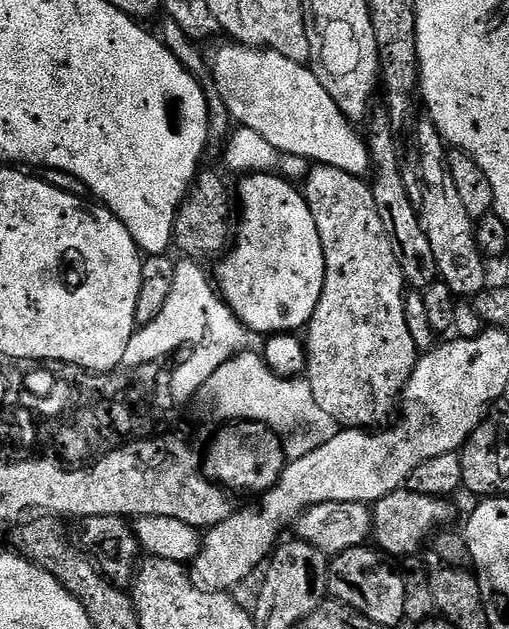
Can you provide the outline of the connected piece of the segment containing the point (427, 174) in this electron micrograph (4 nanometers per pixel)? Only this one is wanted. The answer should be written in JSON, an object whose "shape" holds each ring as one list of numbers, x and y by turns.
{"shape":[[423,119,419,123,414,141,418,144,418,177,423,185,422,201,420,197,416,208,424,235,428,235,428,243,432,243,432,261,437,276,445,281,446,286,454,292,455,298,471,299,488,286,487,262,476,247,474,238,475,218,470,217,464,203,460,203,460,194,456,191,456,183,452,183,452,175,446,162,448,146,433,121]]}

